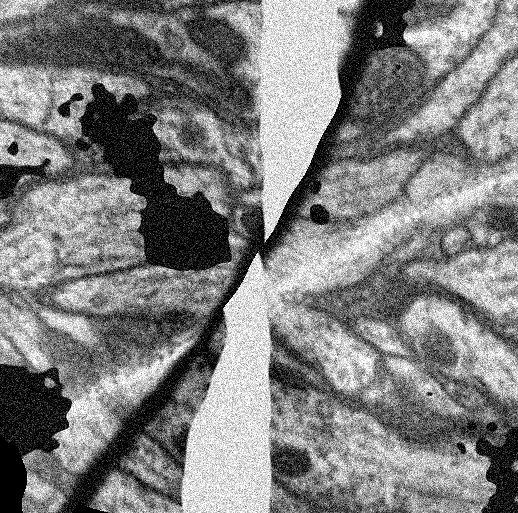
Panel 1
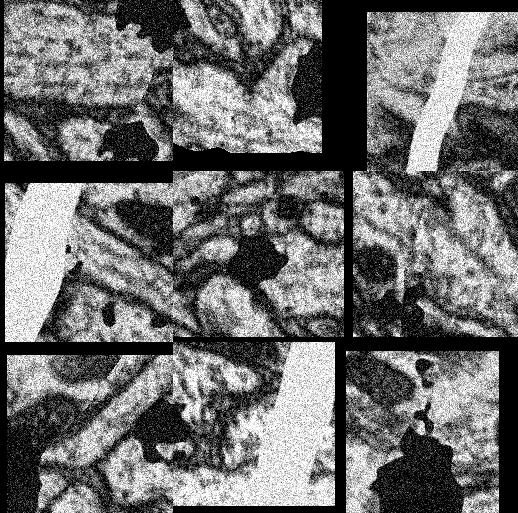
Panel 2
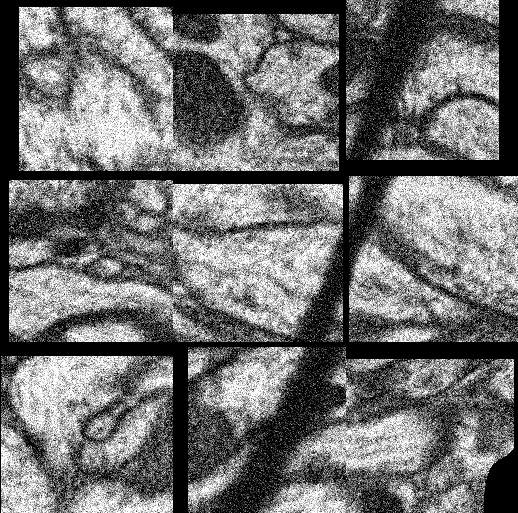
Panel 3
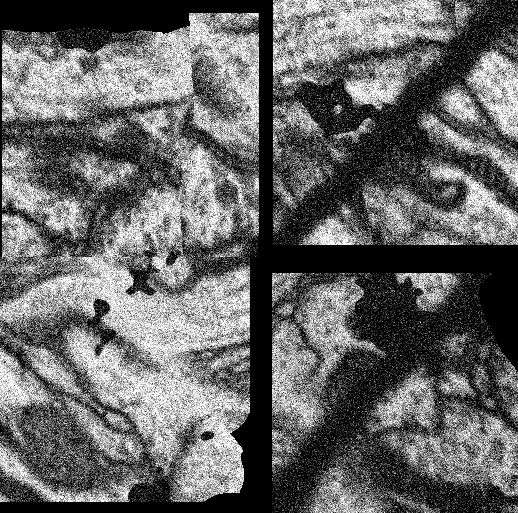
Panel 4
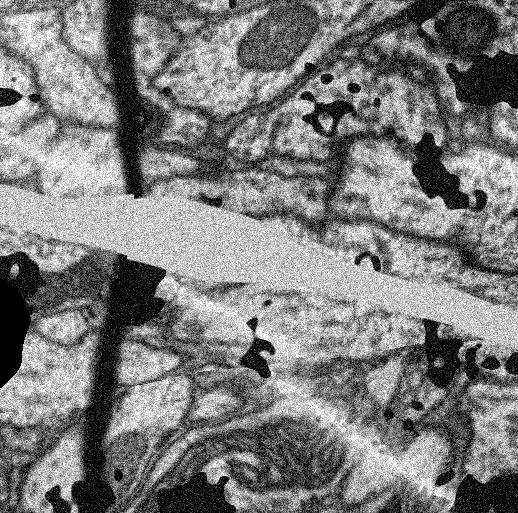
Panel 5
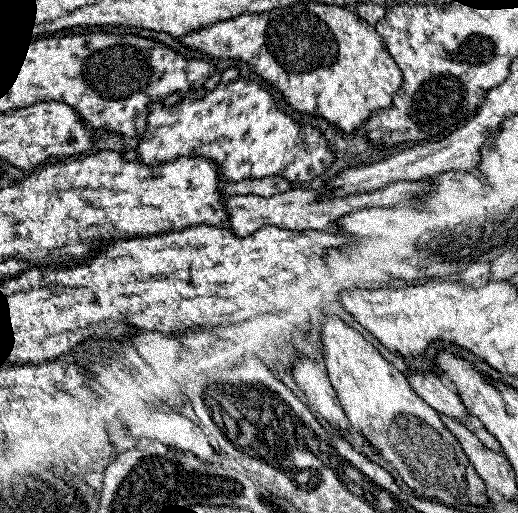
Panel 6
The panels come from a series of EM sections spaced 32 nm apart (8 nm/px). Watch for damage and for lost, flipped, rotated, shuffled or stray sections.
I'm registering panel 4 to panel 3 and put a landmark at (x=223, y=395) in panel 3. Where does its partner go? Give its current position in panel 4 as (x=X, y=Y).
(x=19, y=390)

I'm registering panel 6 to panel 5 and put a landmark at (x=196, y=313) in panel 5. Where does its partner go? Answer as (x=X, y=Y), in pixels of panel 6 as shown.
(x=319, y=269)

